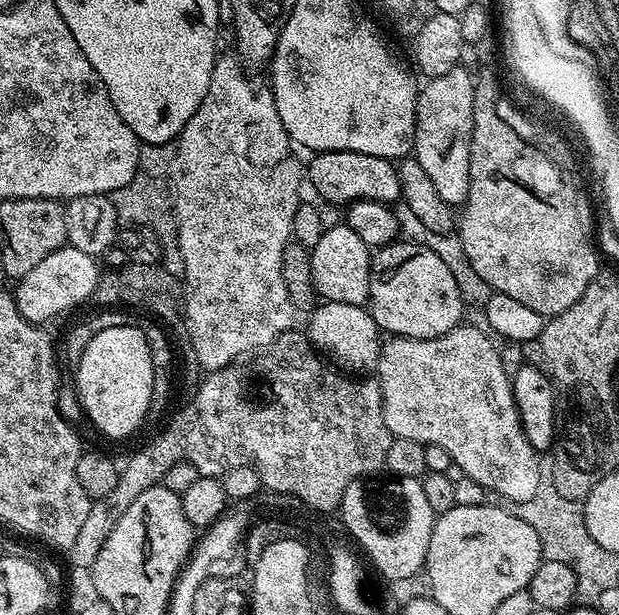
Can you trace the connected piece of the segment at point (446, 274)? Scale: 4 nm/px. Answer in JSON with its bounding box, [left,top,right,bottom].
[372,243,464,340]

